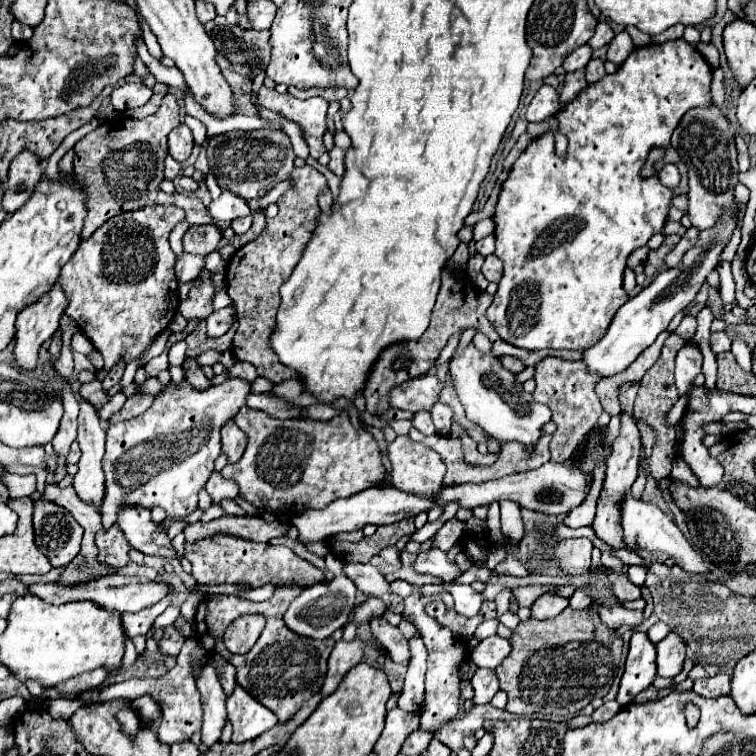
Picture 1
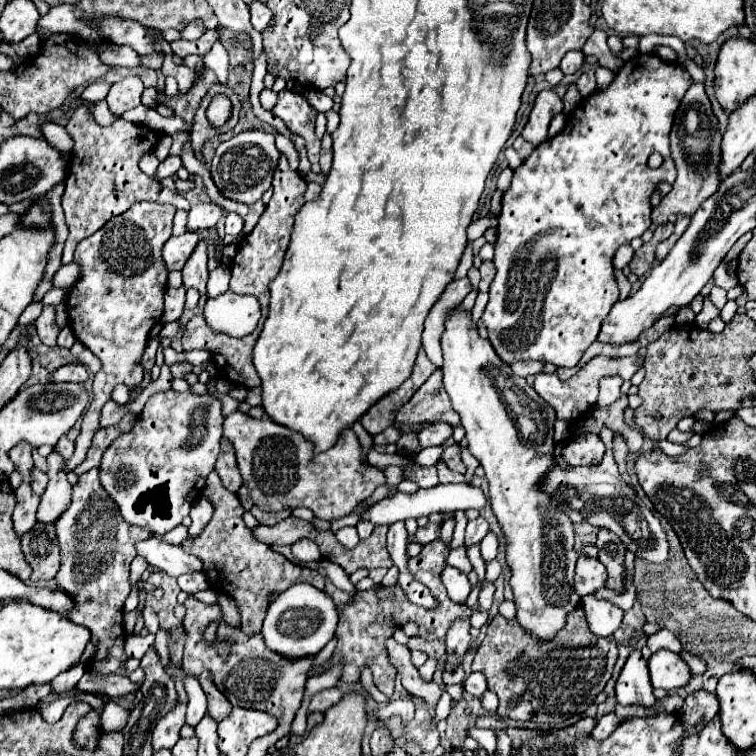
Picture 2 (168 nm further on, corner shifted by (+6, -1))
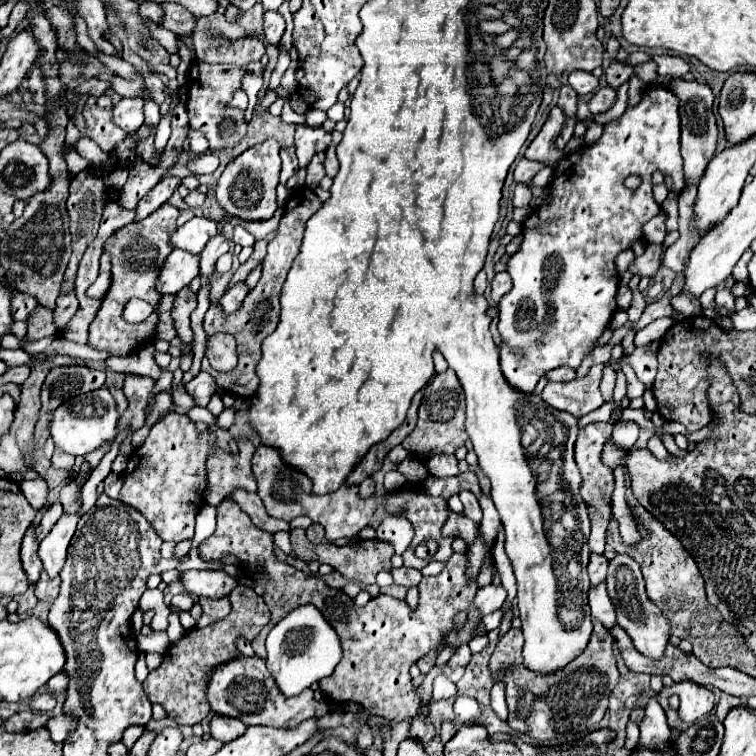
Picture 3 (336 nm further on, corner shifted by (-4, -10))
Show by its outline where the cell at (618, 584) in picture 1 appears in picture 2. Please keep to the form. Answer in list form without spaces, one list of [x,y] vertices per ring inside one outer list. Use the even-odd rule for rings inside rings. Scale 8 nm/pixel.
[[[579,557],[577,559],[573,589],[581,597],[595,593],[597,589],[605,587],[605,581],[607,581],[607,571],[599,559],[591,559],[591,557]]]

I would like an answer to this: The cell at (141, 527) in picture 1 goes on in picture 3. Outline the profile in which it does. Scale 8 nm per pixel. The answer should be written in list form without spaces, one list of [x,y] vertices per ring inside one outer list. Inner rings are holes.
[[[189,570],[183,572],[181,582],[185,592],[195,596],[207,596],[211,600],[227,598],[231,590],[237,586],[237,580],[221,570],[203,570],[203,572]]]

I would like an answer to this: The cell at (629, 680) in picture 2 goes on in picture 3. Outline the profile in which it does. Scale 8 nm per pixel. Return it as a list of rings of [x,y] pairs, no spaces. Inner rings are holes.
[[[651,698],[649,704],[645,706],[645,718],[641,720],[639,730],[641,730],[641,738],[637,744],[639,748],[661,752],[665,746],[671,744],[671,730],[667,726],[665,712],[659,706],[657,698]]]

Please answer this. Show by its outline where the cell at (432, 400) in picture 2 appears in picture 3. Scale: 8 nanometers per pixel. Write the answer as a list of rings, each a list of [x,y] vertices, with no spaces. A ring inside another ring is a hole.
[[[449,368],[443,374],[435,374],[433,380],[423,390],[423,400],[419,406],[419,420],[415,430],[405,438],[403,448],[419,458],[429,458],[435,454],[455,454],[467,440],[465,432],[465,396],[457,374]]]

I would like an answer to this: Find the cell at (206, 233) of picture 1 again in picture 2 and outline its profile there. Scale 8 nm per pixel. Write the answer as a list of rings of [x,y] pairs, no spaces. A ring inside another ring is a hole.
[[[185,231],[179,237],[169,237],[169,241],[163,247],[163,259],[169,271],[173,269],[183,269],[185,261],[191,257],[193,249],[199,243],[199,235],[195,231]]]

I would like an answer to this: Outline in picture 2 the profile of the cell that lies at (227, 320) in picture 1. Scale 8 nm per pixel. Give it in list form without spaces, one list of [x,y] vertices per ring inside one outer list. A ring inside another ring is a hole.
[[[227,291],[205,305],[205,321],[213,331],[227,333],[231,337],[245,337],[255,331],[261,311],[259,301],[253,295],[237,295]]]

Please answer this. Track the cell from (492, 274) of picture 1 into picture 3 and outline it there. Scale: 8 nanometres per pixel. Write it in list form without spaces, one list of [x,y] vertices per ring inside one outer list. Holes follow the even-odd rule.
[[[497,272],[491,280],[491,298],[493,302],[499,302],[509,290],[511,290],[511,276],[507,272]]]

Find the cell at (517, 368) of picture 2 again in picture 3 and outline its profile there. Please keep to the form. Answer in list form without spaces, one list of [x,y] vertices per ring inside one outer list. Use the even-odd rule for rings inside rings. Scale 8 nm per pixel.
[[[561,366],[561,368],[555,368],[547,374],[547,380],[551,382],[569,382],[575,378],[575,370],[573,368],[567,368],[567,366]]]

